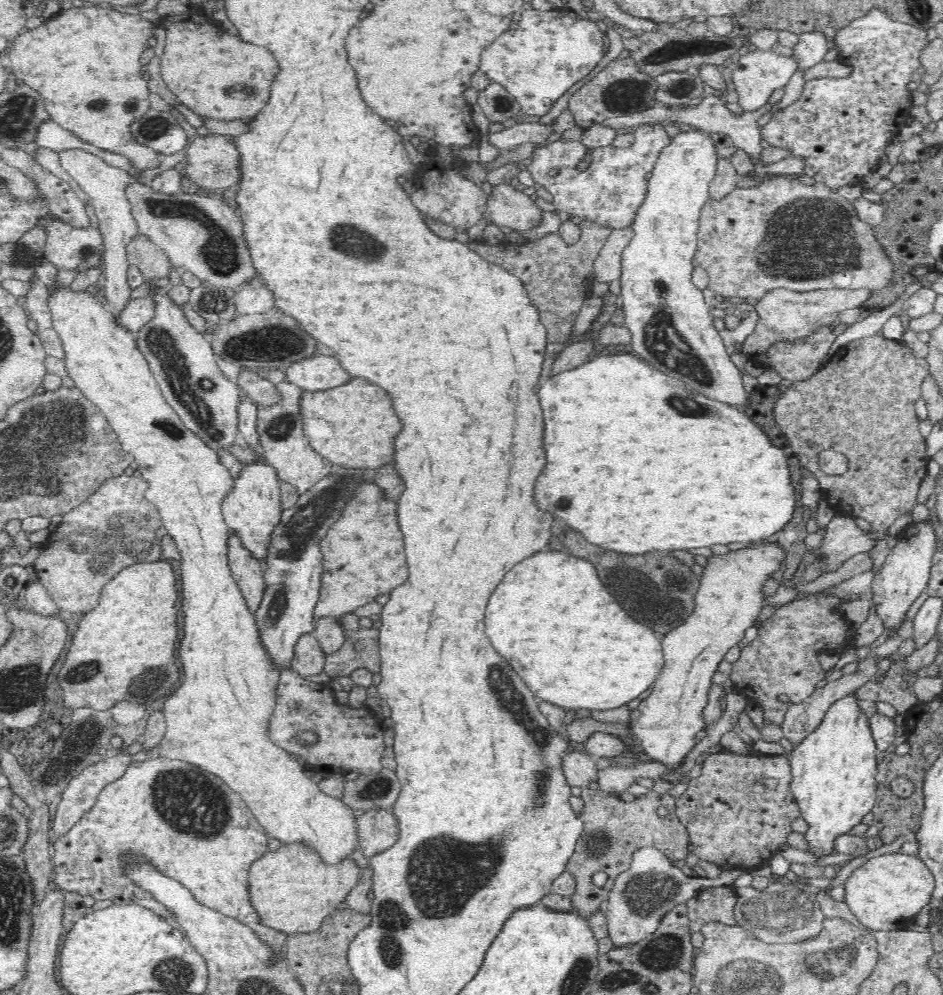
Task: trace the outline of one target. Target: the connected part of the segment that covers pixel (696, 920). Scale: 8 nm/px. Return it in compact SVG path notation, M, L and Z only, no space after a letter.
M712 884L709 889L709 892L696 895L682 904L694 946L703 944L705 936L702 928L704 925L710 922L727 924L734 922L732 908L736 904L736 899L734 899L730 885Z

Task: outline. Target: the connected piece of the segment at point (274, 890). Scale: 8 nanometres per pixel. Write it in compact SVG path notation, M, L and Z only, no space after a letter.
M286 843L274 852L250 861L246 867L247 903L254 911L257 923L267 928L293 935L314 931L321 920L341 902L356 882L361 870L351 859L338 864L323 864L302 845Z

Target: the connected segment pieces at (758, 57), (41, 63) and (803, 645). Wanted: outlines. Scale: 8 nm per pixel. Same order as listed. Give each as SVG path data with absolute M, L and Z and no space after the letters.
M751 50L743 53L732 65L732 79L739 96L739 104L743 110L757 110L766 102L770 94L777 88L782 88L788 78L795 72L793 60L772 50Z
M77 2L69 11L58 10L49 16L50 18L43 18L43 24L40 26L32 30L25 28L11 39L10 48L6 53L8 70L14 72L17 79L26 81L40 90L46 97L46 109L51 120L86 142L88 148L123 156L126 166L118 168L134 170L136 181L139 180L142 171L160 170L162 153L136 139L130 129L131 122L150 108L147 74L140 63L140 55L147 47L146 40L152 30L151 23L142 15L118 12L109 6L82 6Z
M821 593L814 596L814 604L805 598L786 602L777 608L770 618L766 618L758 629L756 638L744 648L740 648L740 656L731 663L730 678L735 684L736 691L762 704L764 718L779 724L789 702L800 702L824 681L825 671L820 667L815 651L818 649L826 652L839 651L842 649L841 640L848 632L848 624L844 622L842 614L836 609L838 602L840 599L824 596Z

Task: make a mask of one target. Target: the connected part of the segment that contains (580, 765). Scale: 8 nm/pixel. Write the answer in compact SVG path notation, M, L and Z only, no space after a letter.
M580 748L565 753L561 769L569 784L580 787L596 781L596 772L598 771L597 759L597 756L591 755Z

